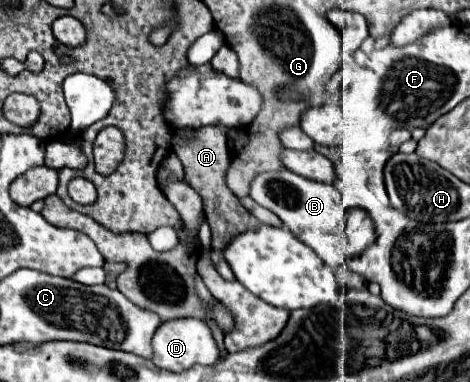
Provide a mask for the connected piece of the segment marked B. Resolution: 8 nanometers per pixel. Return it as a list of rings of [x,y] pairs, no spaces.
[[[285,169],[275,173],[261,173],[259,177],[255,177],[255,181],[251,183],[251,199],[281,217],[291,233],[299,241],[309,245],[323,259],[323,263],[333,269],[343,265],[347,257],[359,257],[359,253],[363,253],[375,241],[375,225],[371,223],[371,217],[365,209],[349,209],[345,221],[343,199],[337,193],[335,185],[317,183]]]

